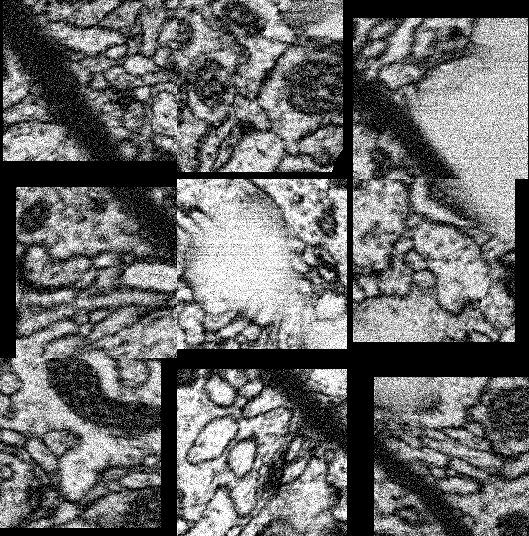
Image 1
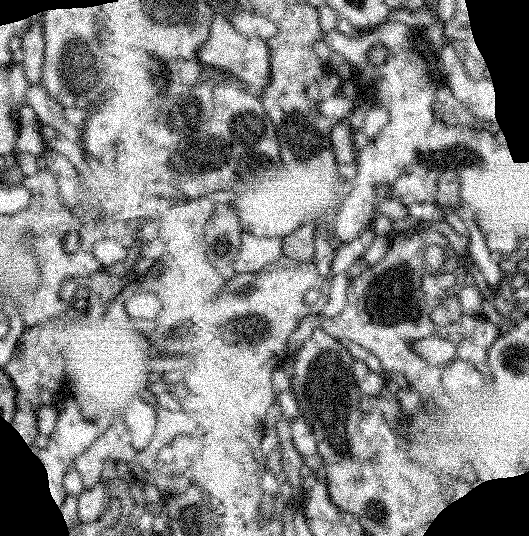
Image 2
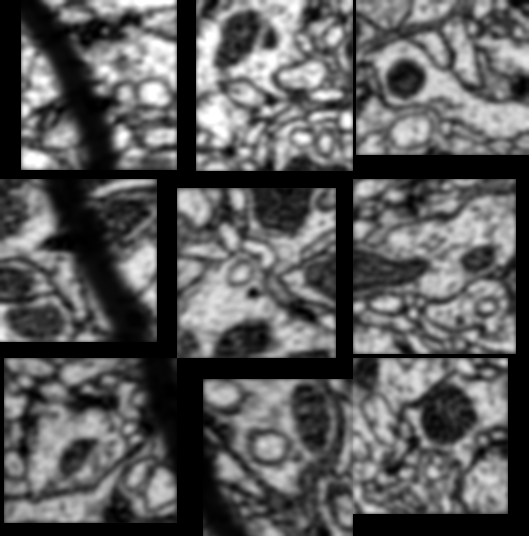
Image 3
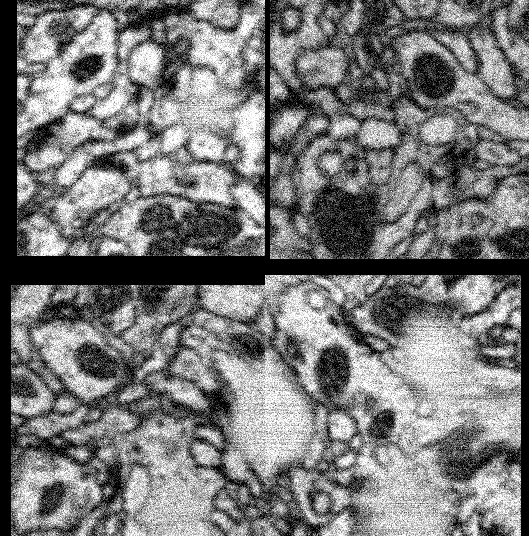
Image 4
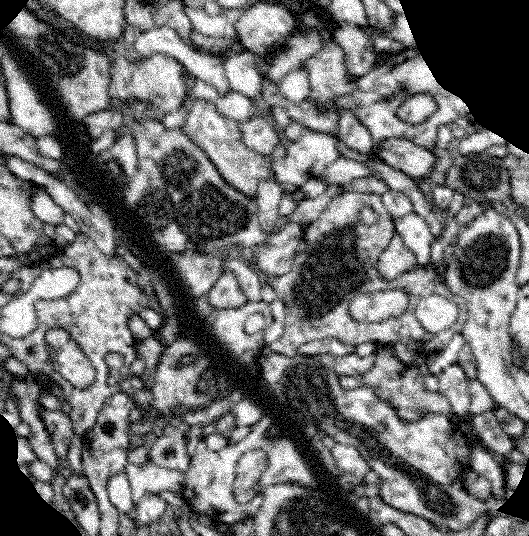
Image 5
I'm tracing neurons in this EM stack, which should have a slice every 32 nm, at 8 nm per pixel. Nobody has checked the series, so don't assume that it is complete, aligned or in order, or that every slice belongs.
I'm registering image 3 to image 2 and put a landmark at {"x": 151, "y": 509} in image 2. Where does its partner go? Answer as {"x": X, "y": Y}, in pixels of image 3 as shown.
{"x": 424, "y": 464}

